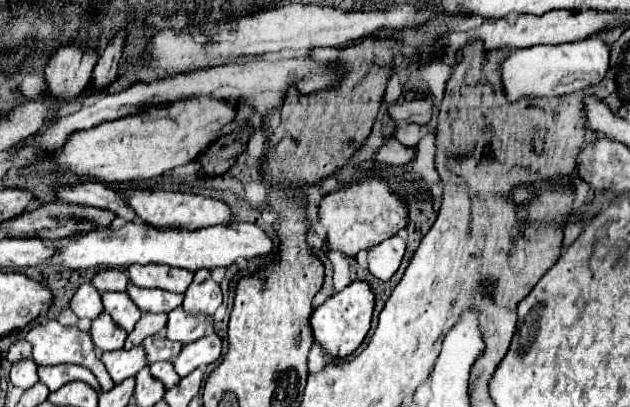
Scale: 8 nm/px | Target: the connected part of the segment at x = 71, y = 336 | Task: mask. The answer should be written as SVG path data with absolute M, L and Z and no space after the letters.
M55 319L53 321L47 321L47 323L41 323L37 327L33 327L27 337L25 337L31 345L33 345L33 361L37 365L59 365L59 363L75 363L75 365L83 365L87 369L91 369L91 373L97 377L99 385L101 385L101 391L111 391L113 389L113 379L111 375L107 375L107 369L103 367L101 359L97 357L95 353L95 345L89 337L89 333L81 331L79 327L63 327L61 323L57 323Z

